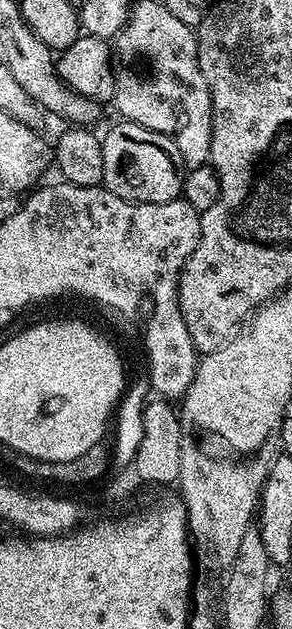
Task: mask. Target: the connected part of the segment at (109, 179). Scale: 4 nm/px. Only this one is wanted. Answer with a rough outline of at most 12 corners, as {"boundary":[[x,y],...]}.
{"boundary":[[117,121],[101,136],[107,191],[127,203],[182,195],[173,138]]}

